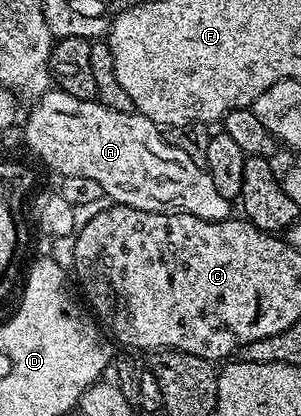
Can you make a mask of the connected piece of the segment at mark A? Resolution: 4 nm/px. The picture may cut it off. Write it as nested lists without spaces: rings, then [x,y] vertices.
[[[52,87],[40,94],[36,105],[28,113],[28,122],[24,125],[24,141],[28,144],[28,149],[41,161],[44,165],[49,165],[54,172],[60,173],[61,178],[68,176],[82,176],[83,178],[94,179],[100,183],[113,203],[125,205],[126,207],[134,207],[138,211],[154,211],[155,213],[189,213],[198,219],[206,219],[207,221],[226,221],[233,216],[233,202],[218,192],[218,187],[214,187],[214,179],[210,179],[207,168],[202,167],[201,162],[195,161],[190,155],[186,155],[186,151],[182,151],[178,147],[174,147],[170,143],[166,143],[161,126],[153,123],[150,119],[146,119],[138,112],[123,113],[122,111],[114,111],[101,105],[99,101],[93,99],[83,101],[82,99],[74,99],[74,95],[66,95],[60,89]]]

